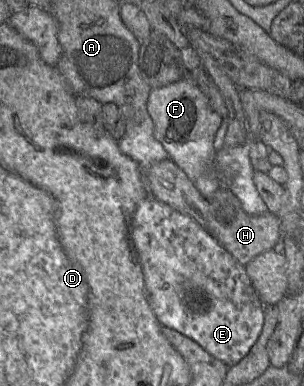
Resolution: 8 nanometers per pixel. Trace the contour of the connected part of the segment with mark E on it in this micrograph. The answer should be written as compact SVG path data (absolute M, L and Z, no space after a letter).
M152 196L145 198L134 213L132 238L143 270L145 296L161 326L194 340L227 366L242 360L261 334L265 312L245 266L193 218Z

